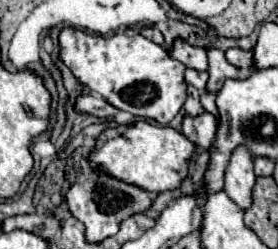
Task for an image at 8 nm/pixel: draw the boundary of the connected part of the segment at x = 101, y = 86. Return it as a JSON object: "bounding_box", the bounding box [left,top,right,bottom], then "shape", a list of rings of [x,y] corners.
{"bounding_box":[59,27,187,125],"shape":[[[67,27],[61,31],[59,41],[61,59],[73,75],[89,91],[103,95],[113,107],[137,117],[149,117],[161,125],[167,125],[181,111],[187,99],[183,63],[169,57],[161,45],[145,39],[139,31],[127,29],[111,37],[101,37]]]}

